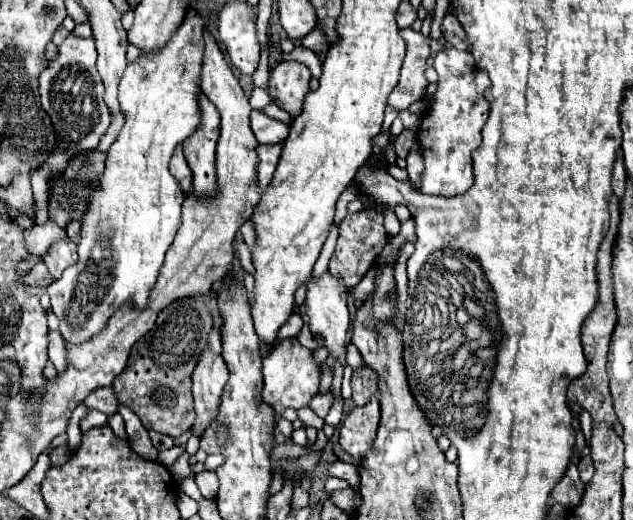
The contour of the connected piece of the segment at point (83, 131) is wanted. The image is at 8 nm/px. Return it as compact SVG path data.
M73 34L65 38L65 42L59 46L57 58L49 60L47 70L43 70L39 76L39 96L43 110L53 122L57 146L53 148L53 154L45 160L45 166L37 168L31 174L33 196L37 202L37 224L49 218L49 182L53 182L53 178L57 178L61 170L65 170L69 158L95 150L99 138L105 134L111 122L109 108L103 102L103 82L97 72L97 48L93 38L77 38Z

